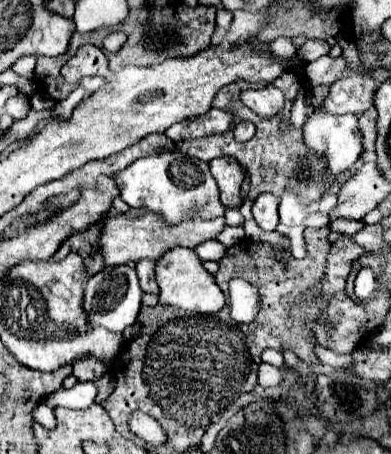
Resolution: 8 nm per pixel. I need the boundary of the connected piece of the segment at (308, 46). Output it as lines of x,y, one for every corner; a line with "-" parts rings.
306,40
300,48
298,48
298,58
302,58
304,62
312,62
318,60
320,56
330,52
330,44
324,40

